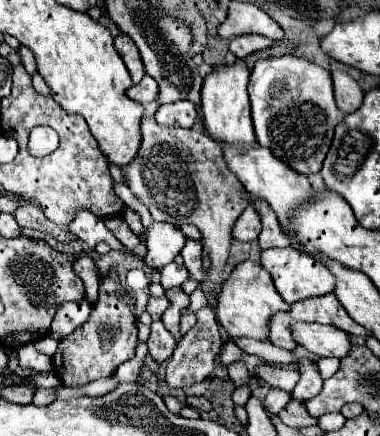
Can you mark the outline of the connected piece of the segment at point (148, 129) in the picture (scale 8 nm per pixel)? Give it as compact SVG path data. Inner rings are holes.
M154 115L142 117L142 145L132 161L124 167L126 185L146 203L154 221L170 225L196 225L202 233L202 247L208 249L212 259L212 271L200 283L200 289L210 297L216 291L216 279L228 259L232 243L232 227L242 211L248 207L248 199L242 183L228 169L222 147L202 131L174 129L156 123Z

